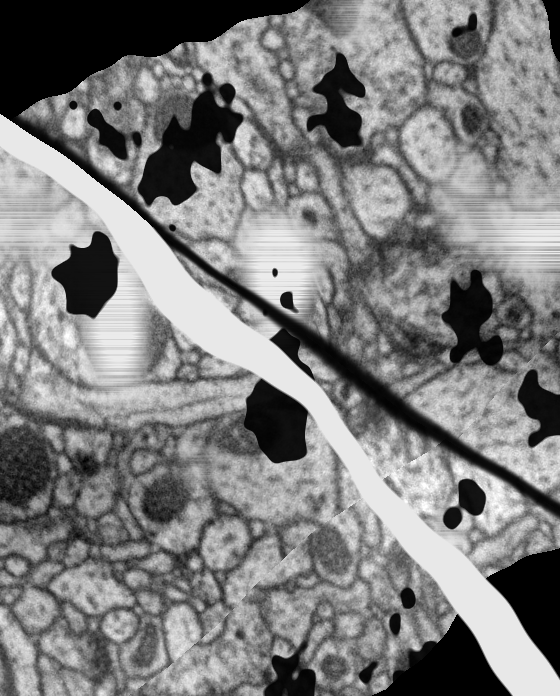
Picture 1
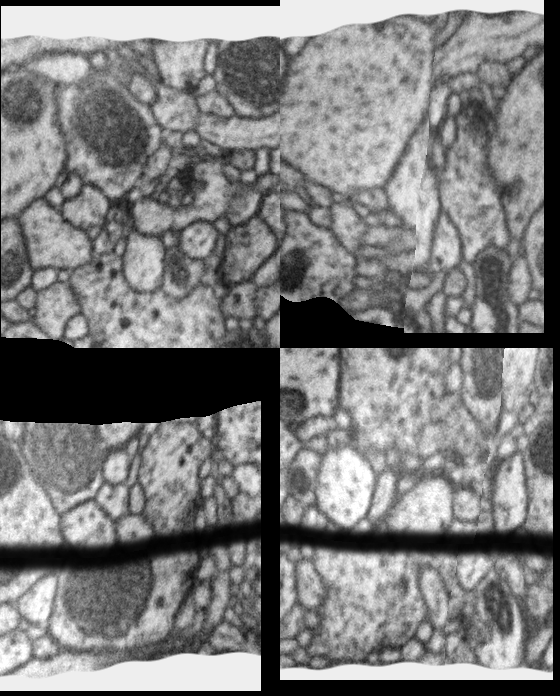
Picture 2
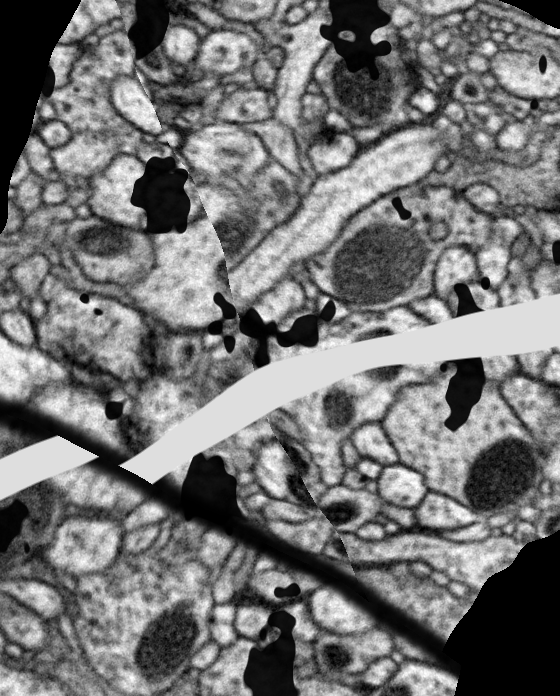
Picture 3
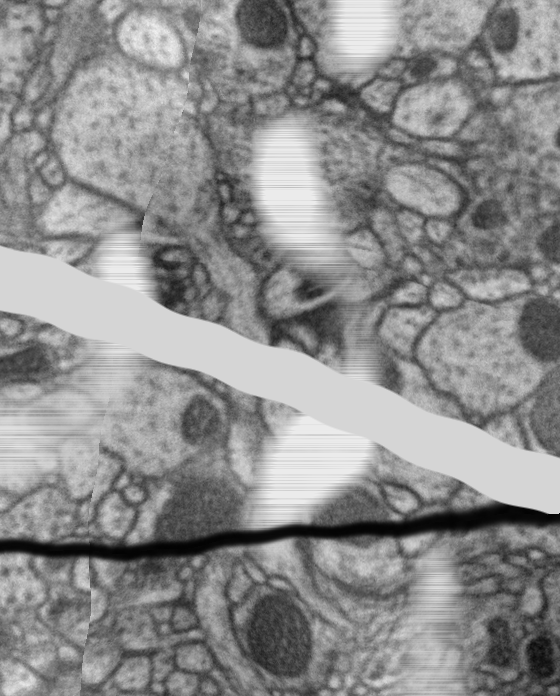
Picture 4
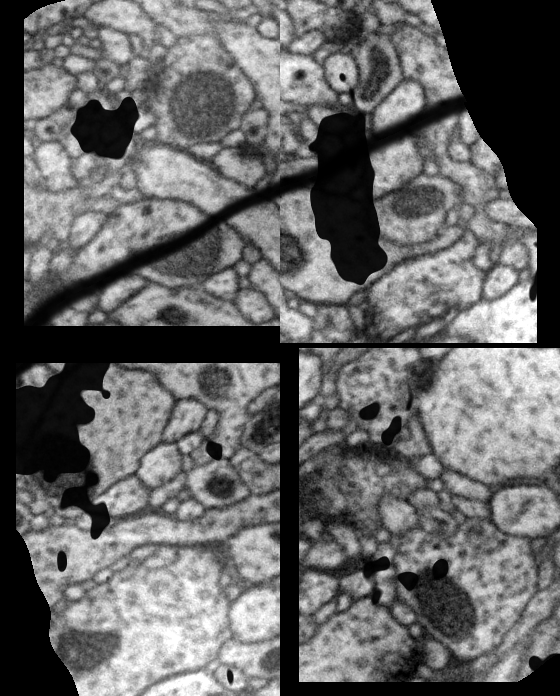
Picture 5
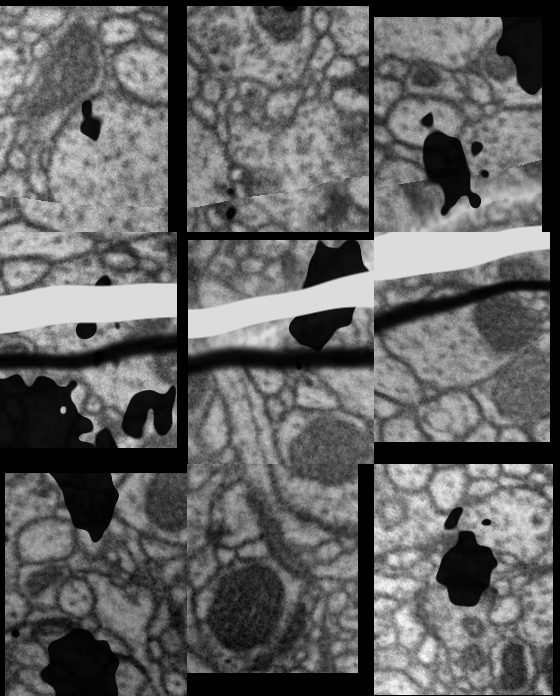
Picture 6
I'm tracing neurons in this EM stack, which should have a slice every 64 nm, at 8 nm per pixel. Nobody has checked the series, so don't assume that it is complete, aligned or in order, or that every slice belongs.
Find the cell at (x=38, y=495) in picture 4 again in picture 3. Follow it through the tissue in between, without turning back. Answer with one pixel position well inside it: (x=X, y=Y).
(x=84, y=104)

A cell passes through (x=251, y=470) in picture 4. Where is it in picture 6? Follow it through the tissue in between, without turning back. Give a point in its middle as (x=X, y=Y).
(x=214, y=434)

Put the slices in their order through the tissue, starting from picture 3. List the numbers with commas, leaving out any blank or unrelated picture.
3, 5, 1, 6, 2, 4

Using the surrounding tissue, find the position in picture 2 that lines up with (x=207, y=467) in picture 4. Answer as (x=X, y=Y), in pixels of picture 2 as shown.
(x=63, y=103)

